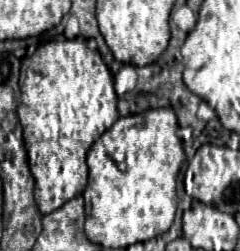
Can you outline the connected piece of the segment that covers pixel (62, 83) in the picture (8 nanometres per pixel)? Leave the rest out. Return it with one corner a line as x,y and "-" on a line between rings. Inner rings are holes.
60,35
58,39
42,43
33,56
22,58
19,89
21,106
17,112
23,124
29,168
35,176
35,200
41,214
49,214
85,190
89,174
85,162
87,150
119,118
113,74
109,72
101,54
97,50
89,50
83,38
67,39

